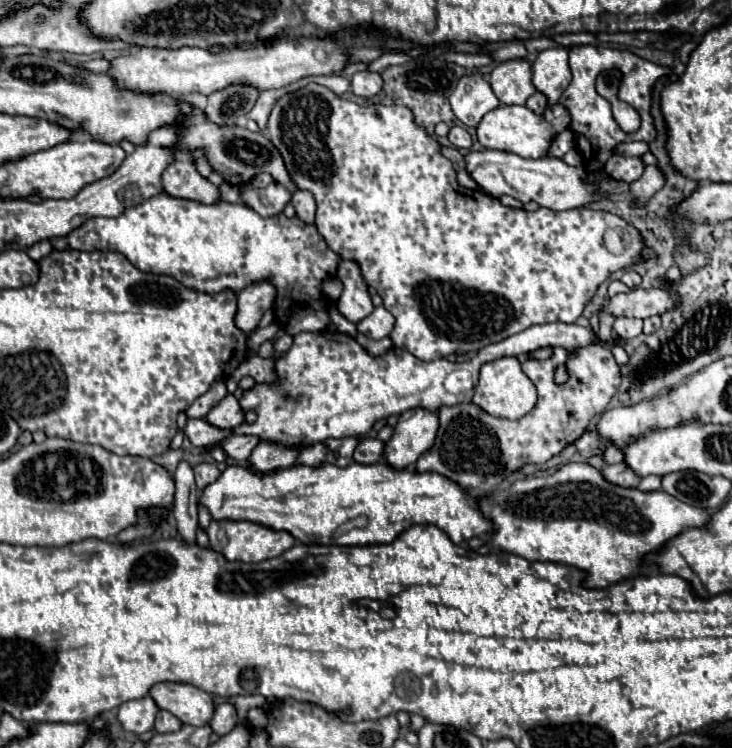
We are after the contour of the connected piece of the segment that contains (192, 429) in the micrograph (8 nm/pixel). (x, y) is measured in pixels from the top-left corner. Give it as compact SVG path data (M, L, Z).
M187 419L183 435L189 437L191 445L195 445L195 447L207 447L207 445L219 443L221 439L229 437L231 433L229 431L221 431L221 429L213 427L213 425L209 425L205 419Z

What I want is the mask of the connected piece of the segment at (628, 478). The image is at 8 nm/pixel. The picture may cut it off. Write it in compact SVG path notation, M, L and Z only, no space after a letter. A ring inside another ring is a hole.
M617 463L617 465L607 465L603 469L603 475L607 481L621 485L621 487L637 487L639 485L639 475L635 475L635 471L631 471L631 467L627 467L627 463Z

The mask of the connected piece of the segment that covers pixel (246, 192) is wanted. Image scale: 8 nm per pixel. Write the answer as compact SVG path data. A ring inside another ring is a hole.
M249 183L241 191L241 203L257 211L261 217L271 217L281 213L289 201L291 201L291 193L279 183L271 183L261 189Z

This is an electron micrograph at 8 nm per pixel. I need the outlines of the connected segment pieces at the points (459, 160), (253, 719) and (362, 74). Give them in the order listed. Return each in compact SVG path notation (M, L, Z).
M441 145L441 155L443 155L443 157L447 157L449 161L457 163L459 167L465 167L465 165L463 165L463 153L461 153L459 149L455 149L455 147L445 147L445 145Z
M251 709L249 715L247 715L247 719L249 719L249 723L253 727L259 727L259 729L263 729L267 725L267 713L263 709Z
M359 71L351 77L351 91L359 97L373 97L379 93L383 85L383 79L379 73L367 73L367 71Z

